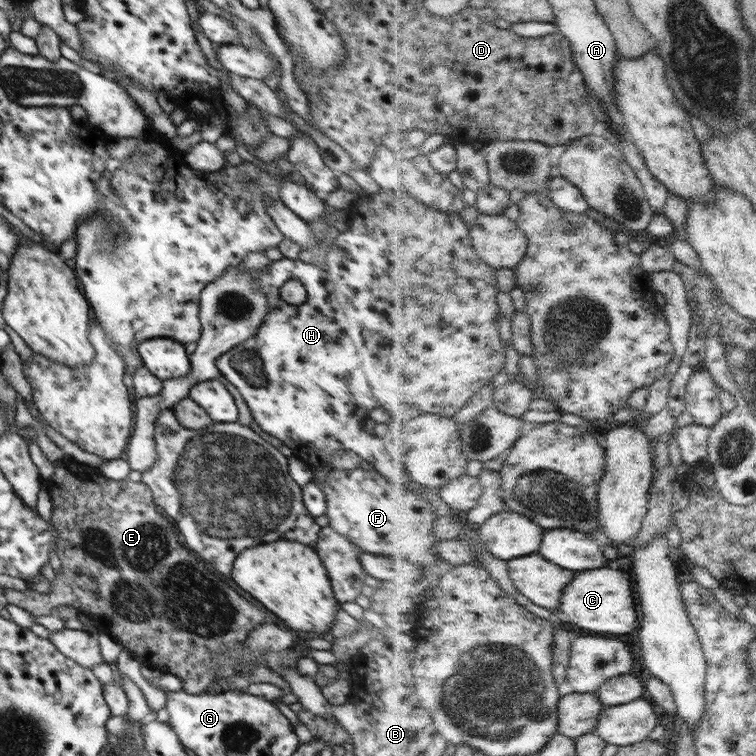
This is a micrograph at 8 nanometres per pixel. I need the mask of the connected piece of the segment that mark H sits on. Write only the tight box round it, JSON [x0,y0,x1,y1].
[215,258,388,486]

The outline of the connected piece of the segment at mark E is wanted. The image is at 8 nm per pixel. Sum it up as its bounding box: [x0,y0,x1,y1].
[4,472,274,693]

